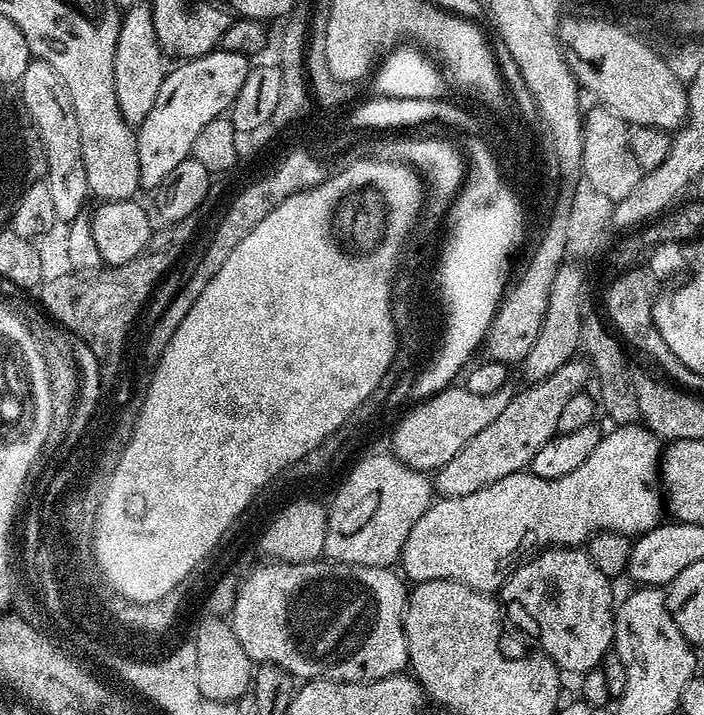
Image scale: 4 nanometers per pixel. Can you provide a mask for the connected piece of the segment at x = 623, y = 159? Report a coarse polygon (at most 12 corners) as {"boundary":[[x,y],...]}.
{"boundary":[[595,106],[583,113],[584,177],[613,202],[642,175],[629,125]]}

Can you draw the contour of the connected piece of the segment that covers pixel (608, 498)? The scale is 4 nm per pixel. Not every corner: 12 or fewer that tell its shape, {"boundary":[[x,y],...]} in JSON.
{"boundary":[[601,435],[562,478],[437,499],[398,561],[492,594],[524,558],[666,508],[662,441]]}

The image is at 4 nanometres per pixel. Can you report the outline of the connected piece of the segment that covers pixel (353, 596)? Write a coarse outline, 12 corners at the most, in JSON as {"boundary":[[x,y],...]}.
{"boundary":[[264,563],[233,632],[304,682],[409,667],[391,567]]}

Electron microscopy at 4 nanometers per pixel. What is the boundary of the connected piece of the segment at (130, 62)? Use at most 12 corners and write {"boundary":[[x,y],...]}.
{"boundary":[[151,3],[120,18],[114,88],[122,118],[154,110],[166,54]]}

